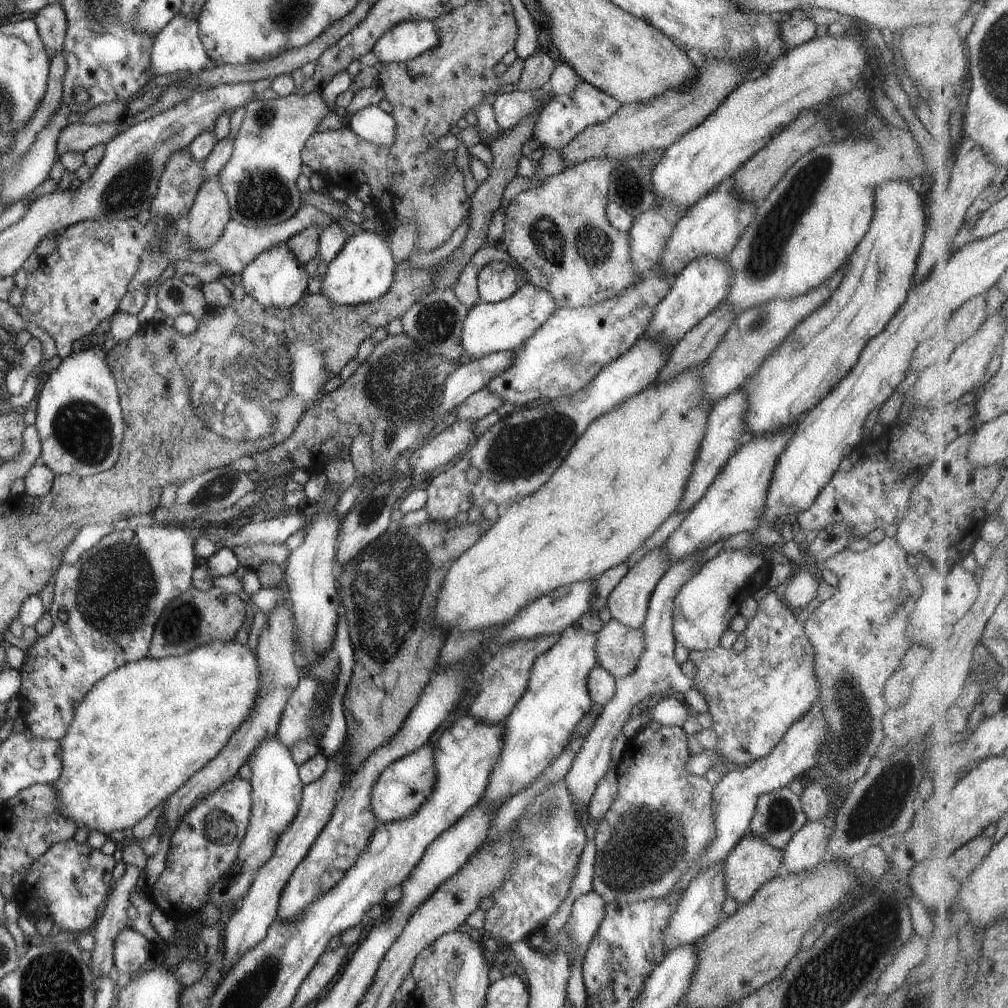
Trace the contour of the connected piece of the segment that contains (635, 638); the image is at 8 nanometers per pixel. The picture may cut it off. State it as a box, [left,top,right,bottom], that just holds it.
[595,617,645,678]

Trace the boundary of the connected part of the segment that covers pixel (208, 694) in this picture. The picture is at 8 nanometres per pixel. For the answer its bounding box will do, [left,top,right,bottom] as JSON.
[52,641,260,836]

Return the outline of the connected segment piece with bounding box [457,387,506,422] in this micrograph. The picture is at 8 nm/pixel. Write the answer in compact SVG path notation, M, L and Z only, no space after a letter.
M488 387L473 392L462 404L457 406L458 418L478 421L495 410L506 410L500 395L490 391Z

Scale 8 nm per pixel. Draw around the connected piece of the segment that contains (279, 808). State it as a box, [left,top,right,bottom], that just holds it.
[207,737,305,911]

